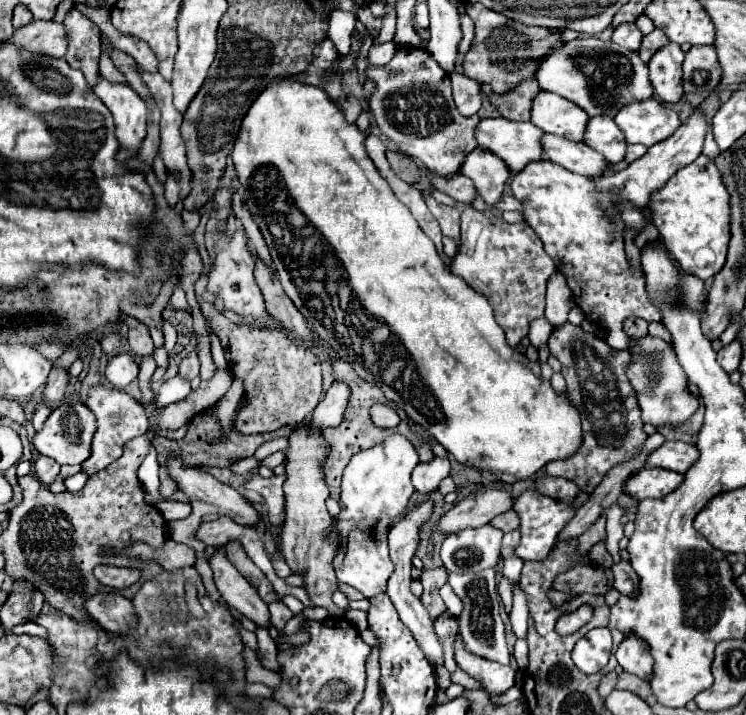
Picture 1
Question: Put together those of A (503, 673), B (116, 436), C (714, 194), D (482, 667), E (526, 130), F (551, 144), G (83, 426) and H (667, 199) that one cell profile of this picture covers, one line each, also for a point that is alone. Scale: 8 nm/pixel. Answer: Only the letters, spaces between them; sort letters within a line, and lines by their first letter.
A D
B
C H
E
F
G

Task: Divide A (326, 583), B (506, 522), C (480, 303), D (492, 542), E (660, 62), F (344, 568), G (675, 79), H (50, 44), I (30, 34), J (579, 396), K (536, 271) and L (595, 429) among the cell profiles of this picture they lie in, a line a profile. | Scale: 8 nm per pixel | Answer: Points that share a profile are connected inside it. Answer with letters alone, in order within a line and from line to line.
A
B
C
D
E G
F
H I
J L
K

